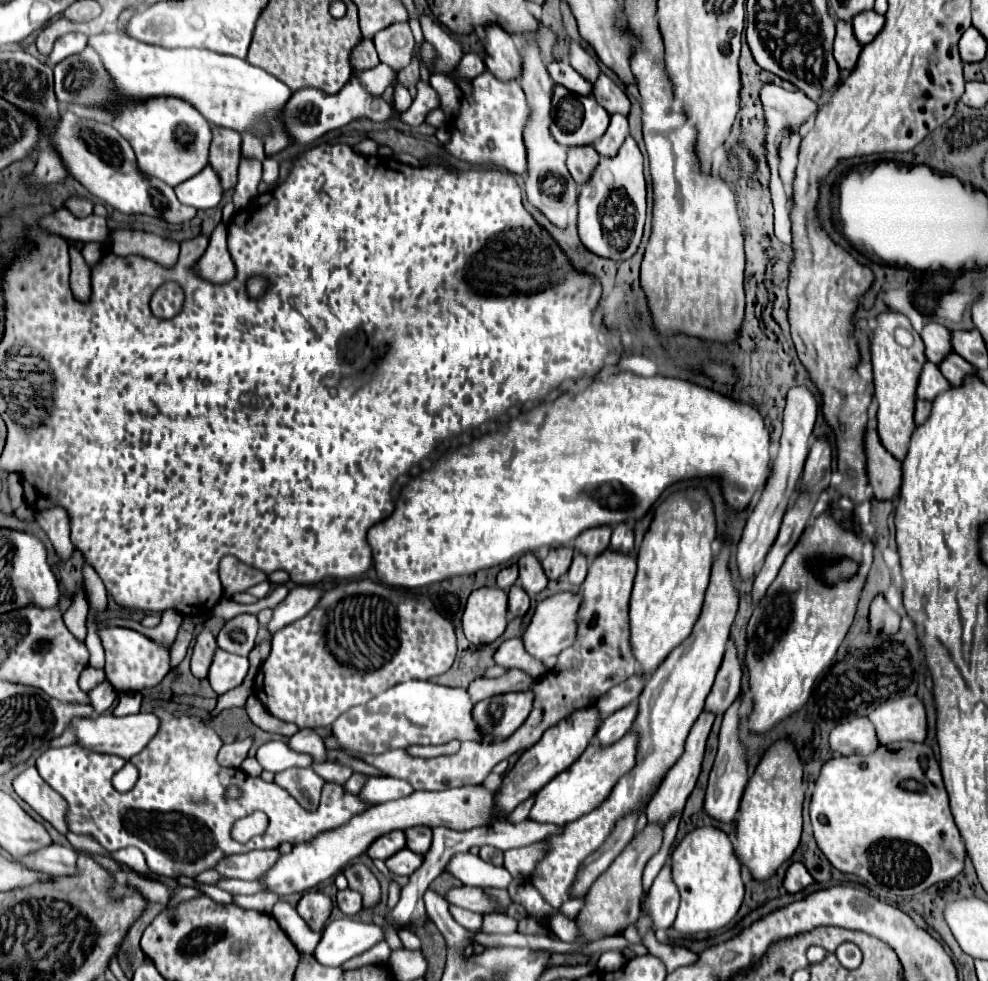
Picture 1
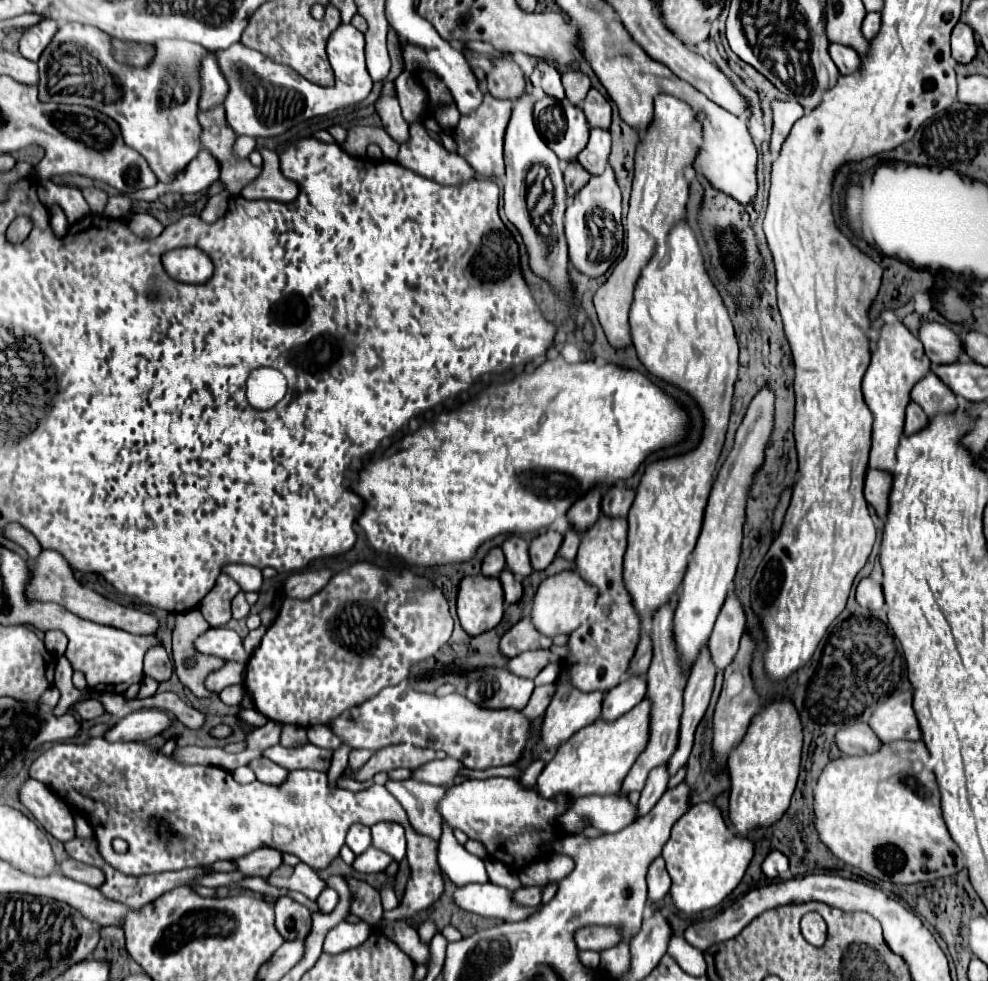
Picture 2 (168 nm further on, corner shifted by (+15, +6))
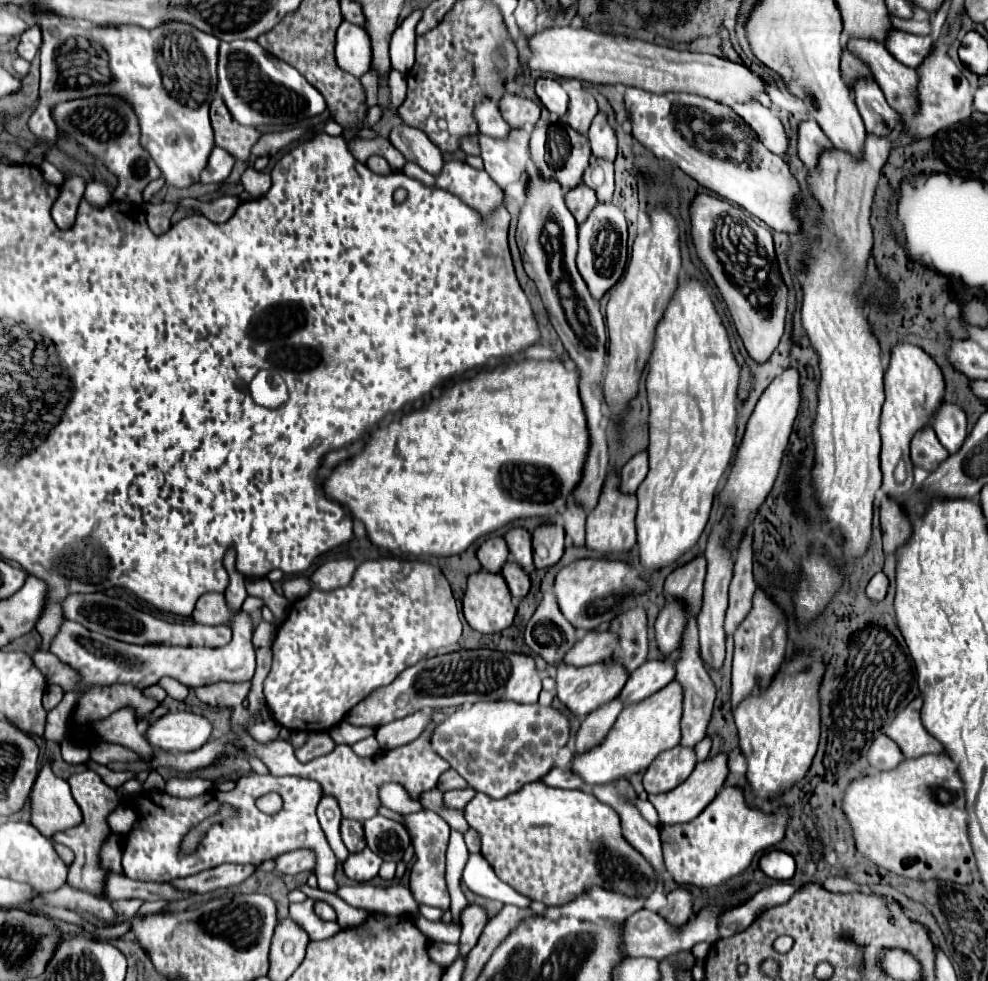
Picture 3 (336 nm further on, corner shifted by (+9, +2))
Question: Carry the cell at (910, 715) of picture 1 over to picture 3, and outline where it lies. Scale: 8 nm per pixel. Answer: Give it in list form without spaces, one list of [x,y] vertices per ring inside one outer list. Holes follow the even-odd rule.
[[[921,696],[913,699],[887,727],[885,727],[885,735],[891,737],[901,753],[907,759],[915,759],[919,755],[927,755],[927,753],[939,753],[943,751],[943,745],[937,743],[937,739],[933,739],[925,727],[921,725],[919,719],[919,709],[923,705]]]

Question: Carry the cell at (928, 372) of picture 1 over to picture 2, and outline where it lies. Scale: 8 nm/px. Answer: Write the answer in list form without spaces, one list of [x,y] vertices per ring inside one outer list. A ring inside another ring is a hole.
[[[929,373],[913,387],[911,399],[923,407],[929,419],[935,415],[947,415],[957,409],[955,393],[935,373]]]

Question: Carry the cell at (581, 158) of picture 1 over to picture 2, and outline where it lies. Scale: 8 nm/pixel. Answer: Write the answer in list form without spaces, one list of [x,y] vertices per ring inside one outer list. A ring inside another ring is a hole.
[[[567,163],[565,167],[565,191],[567,191],[567,197],[571,199],[573,195],[577,195],[581,191],[581,187],[585,187],[585,183],[589,183],[591,175],[577,163]]]

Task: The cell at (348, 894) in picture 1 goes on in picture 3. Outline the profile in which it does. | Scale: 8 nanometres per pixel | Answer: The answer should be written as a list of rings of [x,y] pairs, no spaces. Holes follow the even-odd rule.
[[[317,901],[317,903],[315,903],[315,913],[317,913],[323,921],[335,921],[335,919],[337,919],[335,909],[333,909],[329,903],[325,903],[325,901]]]

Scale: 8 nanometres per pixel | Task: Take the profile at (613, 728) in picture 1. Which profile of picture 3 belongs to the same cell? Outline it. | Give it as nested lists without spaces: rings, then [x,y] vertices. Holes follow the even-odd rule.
[[[647,661],[629,675],[623,691],[619,693],[619,699],[625,707],[635,705],[657,693],[661,687],[669,685],[673,677],[675,667],[671,661]]]

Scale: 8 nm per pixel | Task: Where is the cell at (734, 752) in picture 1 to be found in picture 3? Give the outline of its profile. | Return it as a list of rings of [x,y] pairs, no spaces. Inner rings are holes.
[[[757,589],[753,597],[753,609],[735,633],[735,653],[733,653],[733,687],[731,687],[731,707],[735,709],[743,699],[747,699],[753,689],[765,689],[777,675],[785,661],[785,617],[781,609],[767,597],[765,591]],[[763,639],[771,639],[771,647],[763,647]]]

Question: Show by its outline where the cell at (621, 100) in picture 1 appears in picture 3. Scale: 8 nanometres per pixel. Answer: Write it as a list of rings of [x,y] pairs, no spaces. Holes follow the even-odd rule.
[[[599,111],[587,131],[587,139],[591,145],[593,155],[605,157],[605,159],[615,159],[617,155],[617,135],[613,127],[607,121],[607,115]]]

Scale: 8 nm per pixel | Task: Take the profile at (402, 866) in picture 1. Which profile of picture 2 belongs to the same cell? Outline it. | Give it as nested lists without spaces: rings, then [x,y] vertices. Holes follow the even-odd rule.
[[[369,847],[365,853],[355,857],[353,869],[359,871],[359,873],[379,873],[379,871],[385,871],[391,861],[393,859],[389,855],[385,855],[383,851],[377,851],[375,847]]]

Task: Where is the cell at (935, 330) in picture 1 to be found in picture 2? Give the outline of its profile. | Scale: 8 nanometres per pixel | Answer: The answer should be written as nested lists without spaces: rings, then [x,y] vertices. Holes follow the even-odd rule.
[[[931,321],[923,323],[919,339],[925,347],[927,357],[933,363],[933,369],[939,365],[949,365],[965,359],[963,339],[941,323],[931,323]]]

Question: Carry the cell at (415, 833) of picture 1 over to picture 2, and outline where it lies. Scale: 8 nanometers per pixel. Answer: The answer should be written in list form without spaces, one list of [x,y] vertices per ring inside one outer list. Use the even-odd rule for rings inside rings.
[[[375,823],[371,827],[373,847],[379,851],[385,851],[395,861],[401,861],[405,857],[405,831],[397,823]]]

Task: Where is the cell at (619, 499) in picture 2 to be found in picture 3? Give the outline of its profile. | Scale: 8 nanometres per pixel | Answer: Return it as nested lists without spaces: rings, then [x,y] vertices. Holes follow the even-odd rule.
[[[639,453],[621,469],[619,491],[635,495],[639,483],[645,479],[645,475],[647,475],[647,453]]]

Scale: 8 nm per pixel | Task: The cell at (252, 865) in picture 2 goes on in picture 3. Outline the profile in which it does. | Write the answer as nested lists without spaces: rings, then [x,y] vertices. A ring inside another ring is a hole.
[[[297,849],[297,851],[289,851],[285,855],[277,855],[273,861],[275,861],[277,873],[297,875],[301,871],[313,871],[315,853],[311,853],[309,849]]]

